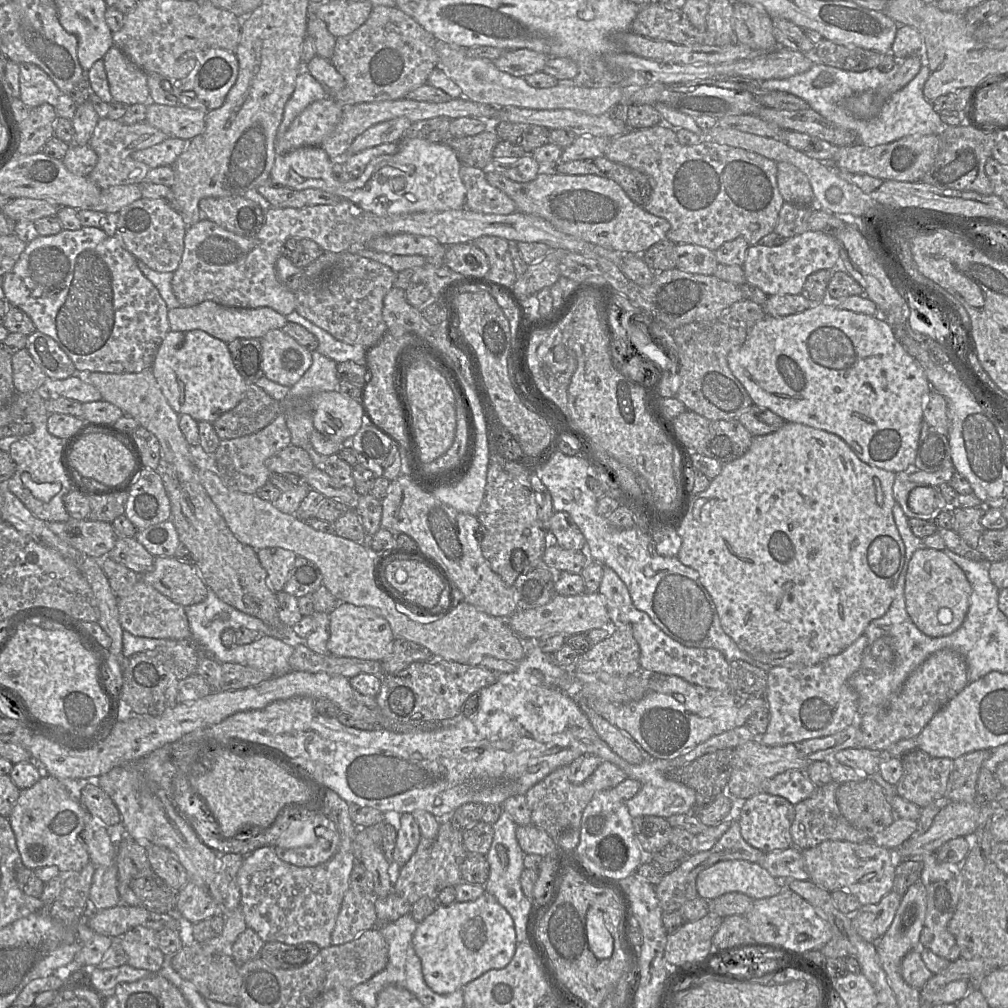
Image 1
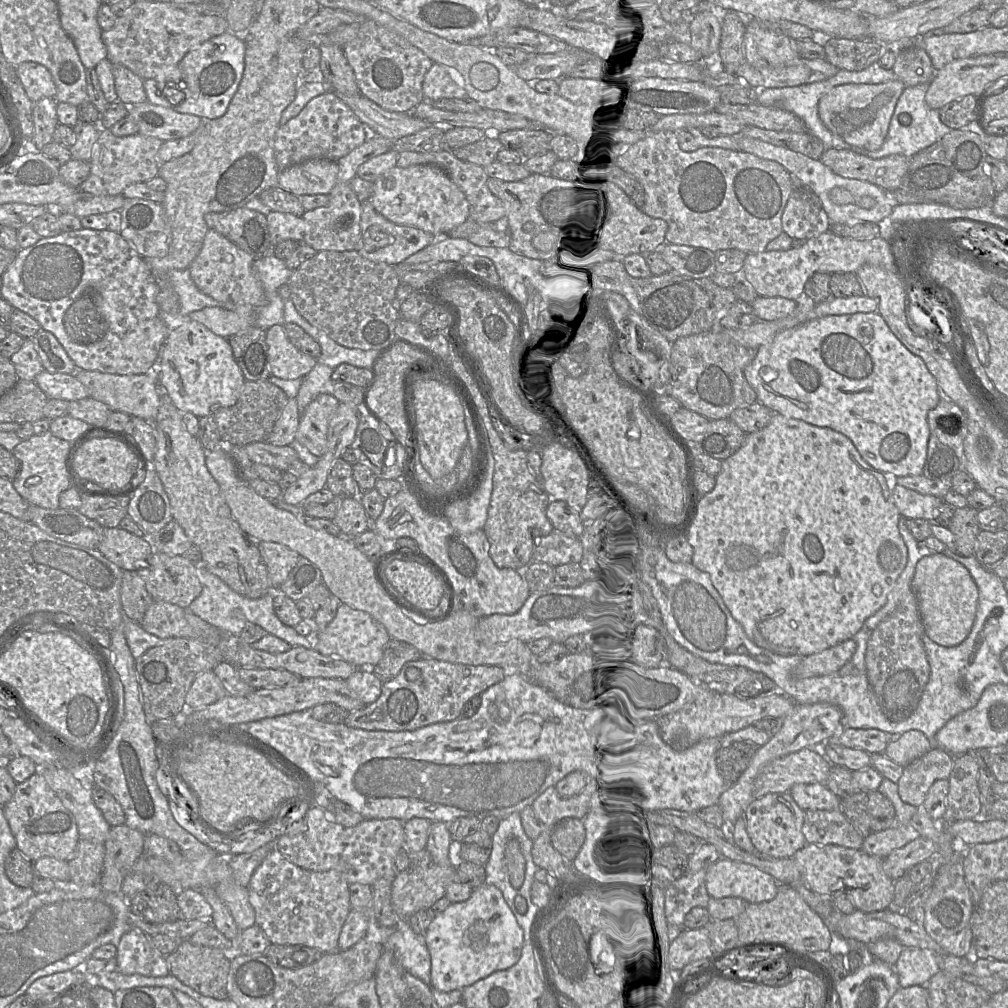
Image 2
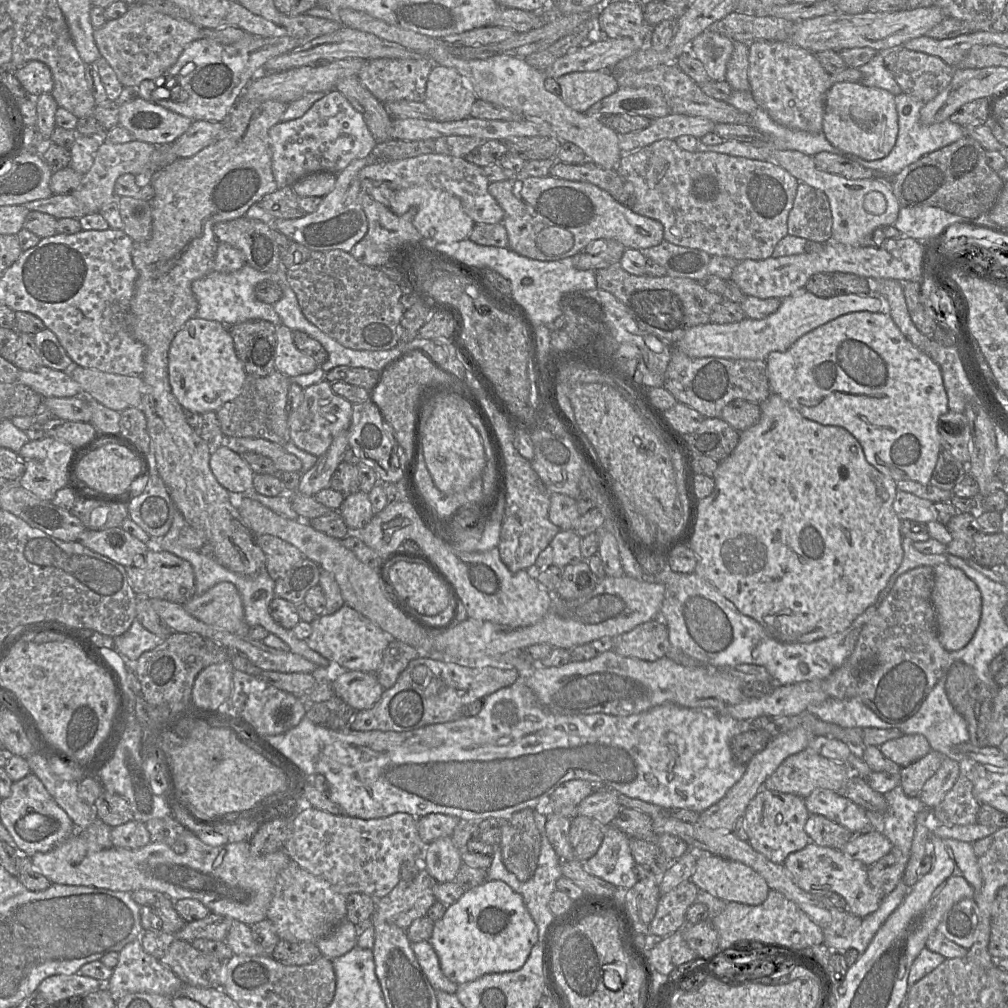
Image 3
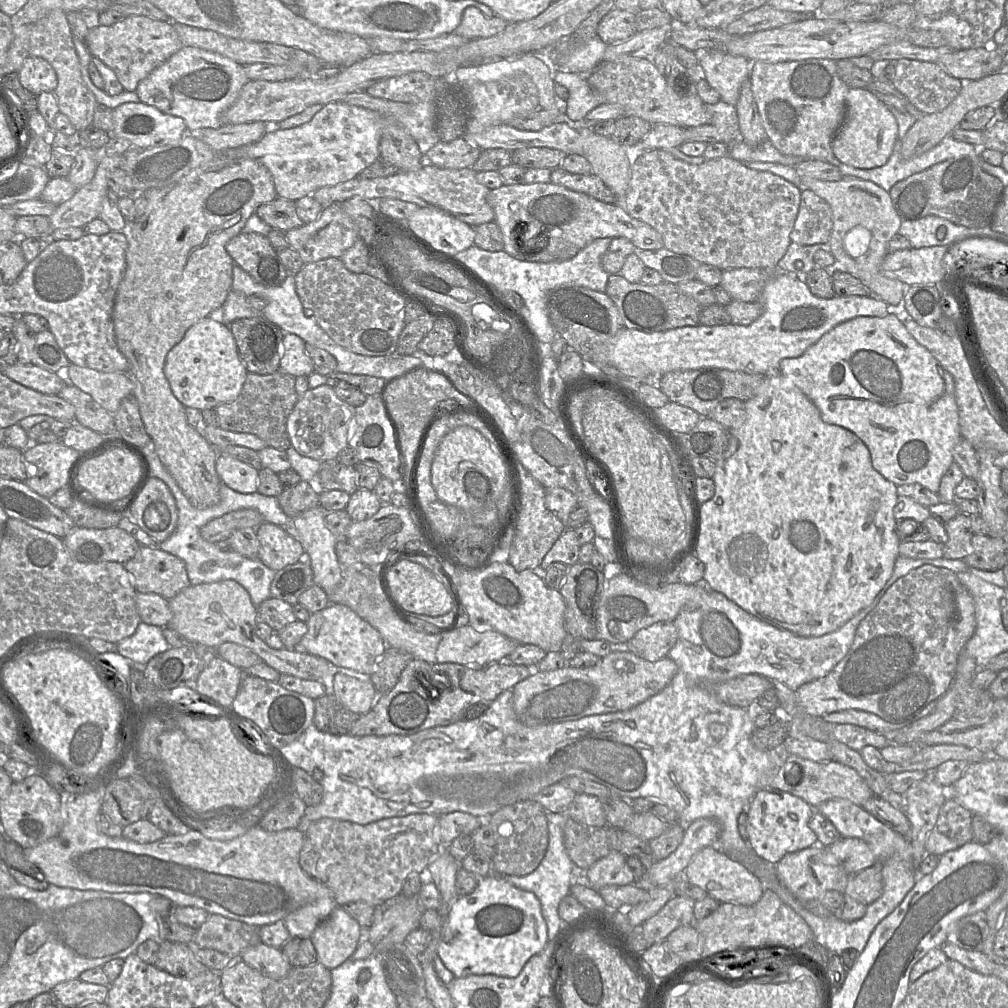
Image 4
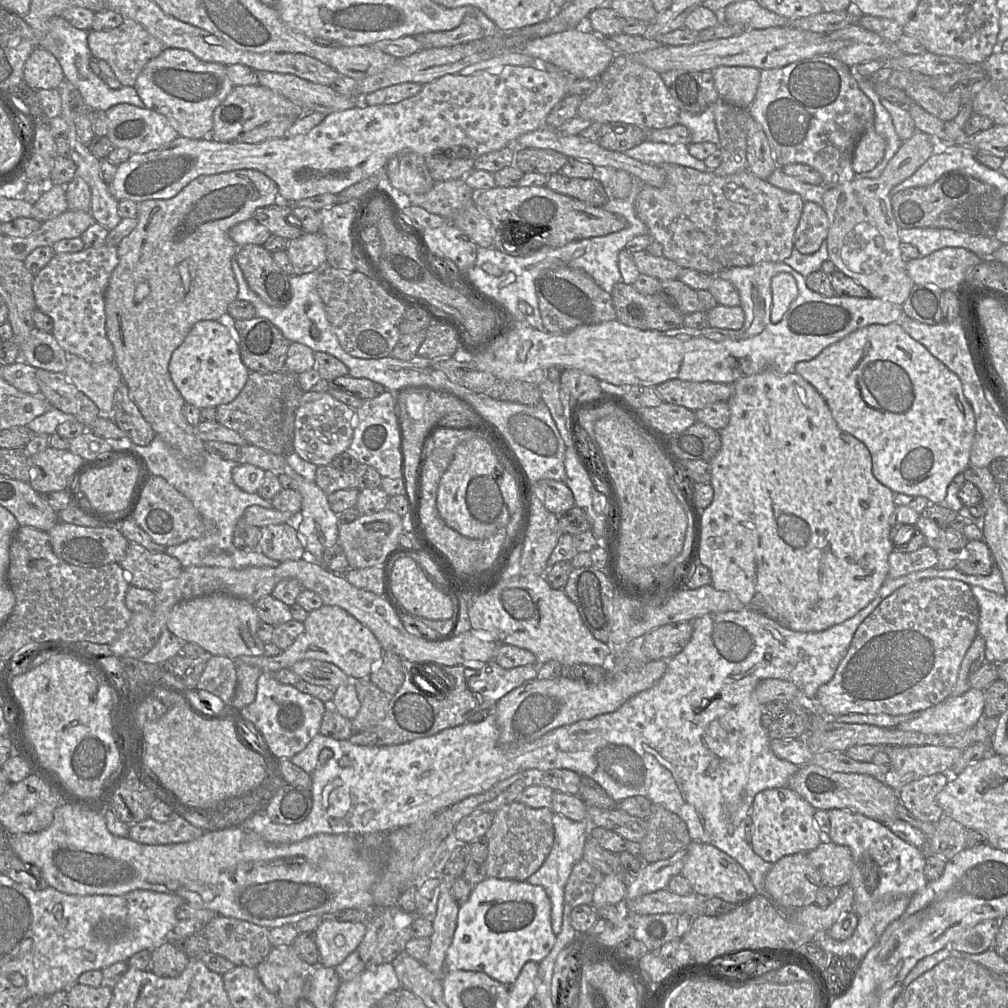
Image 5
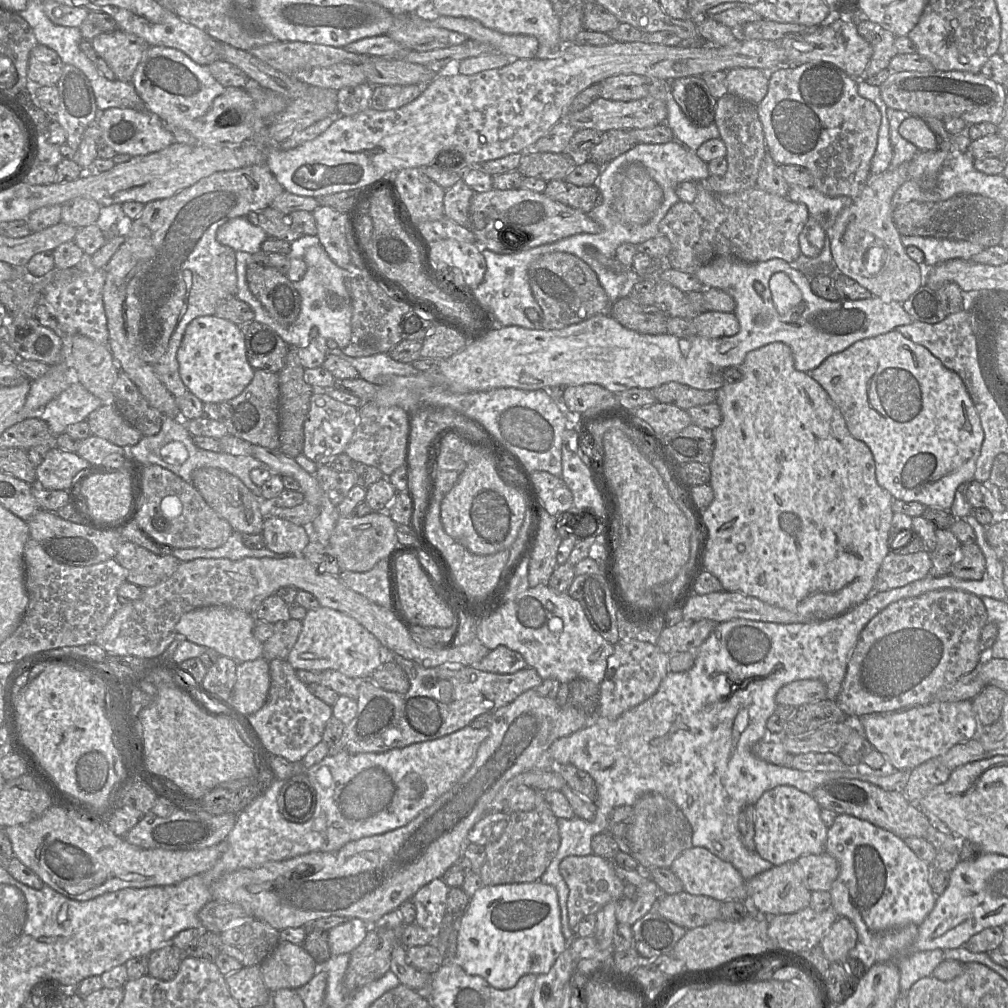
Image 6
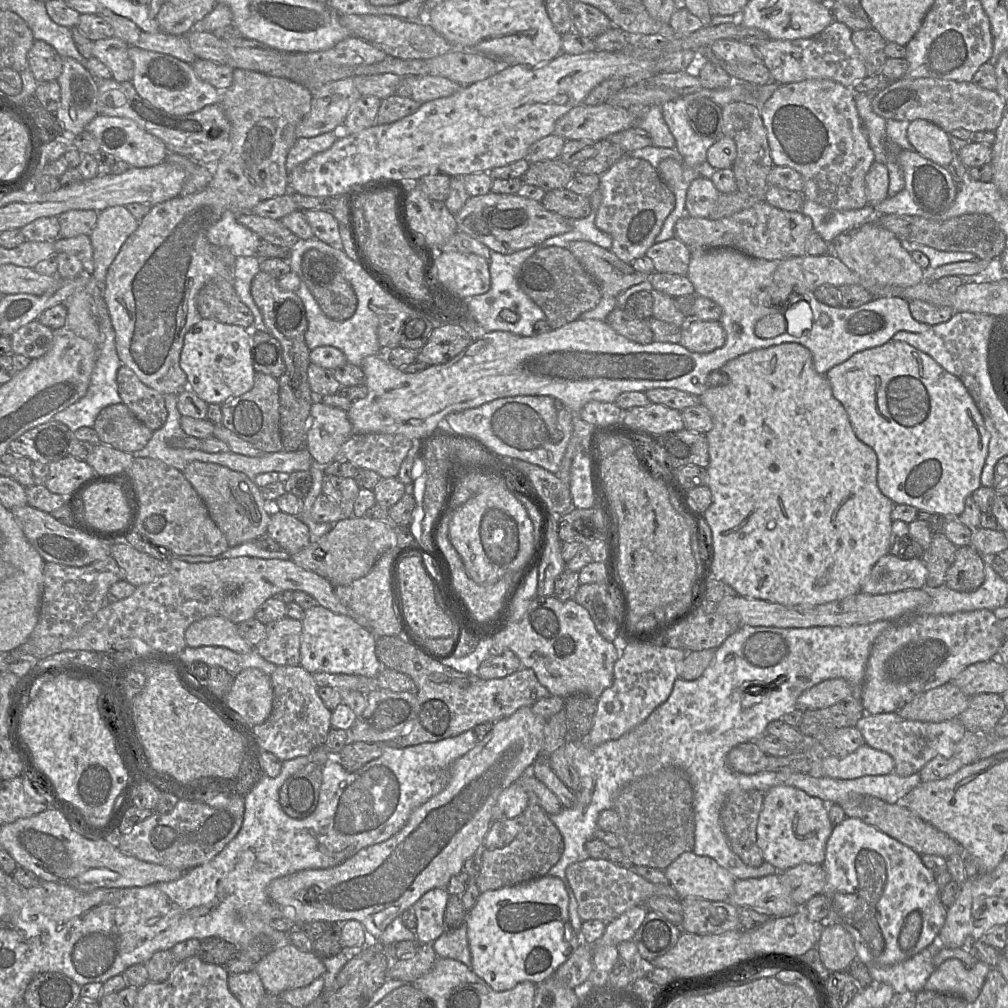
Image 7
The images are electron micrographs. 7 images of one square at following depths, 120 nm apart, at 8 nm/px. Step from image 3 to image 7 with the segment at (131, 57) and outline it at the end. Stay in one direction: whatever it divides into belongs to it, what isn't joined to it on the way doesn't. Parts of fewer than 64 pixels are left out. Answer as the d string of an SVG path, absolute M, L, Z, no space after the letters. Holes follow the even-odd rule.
M113 36L93 42L93 57L100 60L111 71L117 82L132 81L134 65L128 55L129 45Z

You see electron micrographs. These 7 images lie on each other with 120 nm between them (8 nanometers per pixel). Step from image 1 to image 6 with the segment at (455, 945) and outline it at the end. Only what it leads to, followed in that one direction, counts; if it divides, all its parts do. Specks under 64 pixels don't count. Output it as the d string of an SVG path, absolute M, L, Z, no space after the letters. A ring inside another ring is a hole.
M534 882L482 886L470 897L468 907L456 925L454 962L470 975L478 975L499 990L510 989L525 974L546 974L567 948L561 930L560 908L556 889Z

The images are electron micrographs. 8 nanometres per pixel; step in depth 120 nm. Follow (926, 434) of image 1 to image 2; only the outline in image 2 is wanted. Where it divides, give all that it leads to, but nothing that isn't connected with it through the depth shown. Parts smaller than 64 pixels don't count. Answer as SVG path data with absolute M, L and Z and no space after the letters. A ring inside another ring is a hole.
M930 435L922 475L932 480L952 480L959 471L961 464L954 450L940 442L936 435Z

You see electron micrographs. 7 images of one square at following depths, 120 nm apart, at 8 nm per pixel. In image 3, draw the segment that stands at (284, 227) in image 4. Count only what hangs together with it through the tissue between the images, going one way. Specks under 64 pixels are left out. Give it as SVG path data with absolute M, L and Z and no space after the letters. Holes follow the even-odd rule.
M291 187L277 189L265 195L258 205L274 219L298 219L304 216L299 205L299 197Z

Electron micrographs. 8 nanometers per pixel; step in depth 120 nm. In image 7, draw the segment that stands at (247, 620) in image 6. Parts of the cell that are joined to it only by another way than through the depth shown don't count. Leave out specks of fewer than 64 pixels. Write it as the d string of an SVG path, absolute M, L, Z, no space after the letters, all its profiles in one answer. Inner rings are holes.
M208 616L191 623L185 631L189 647L220 646L237 653L248 653L255 646L241 637L237 624L221 616Z

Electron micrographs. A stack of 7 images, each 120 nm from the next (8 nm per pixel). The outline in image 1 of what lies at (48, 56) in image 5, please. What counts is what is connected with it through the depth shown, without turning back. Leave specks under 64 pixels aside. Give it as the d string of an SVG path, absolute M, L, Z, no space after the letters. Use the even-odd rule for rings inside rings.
M33 63L19 64L19 99L28 107L34 108L48 103L57 106L61 91L50 77Z

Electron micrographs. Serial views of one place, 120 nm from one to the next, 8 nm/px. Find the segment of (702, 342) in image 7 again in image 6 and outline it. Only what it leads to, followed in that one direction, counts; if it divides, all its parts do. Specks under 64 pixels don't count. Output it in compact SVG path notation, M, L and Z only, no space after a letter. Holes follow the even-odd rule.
M705 311L693 318L696 335L705 338L733 336L740 326L733 312Z

